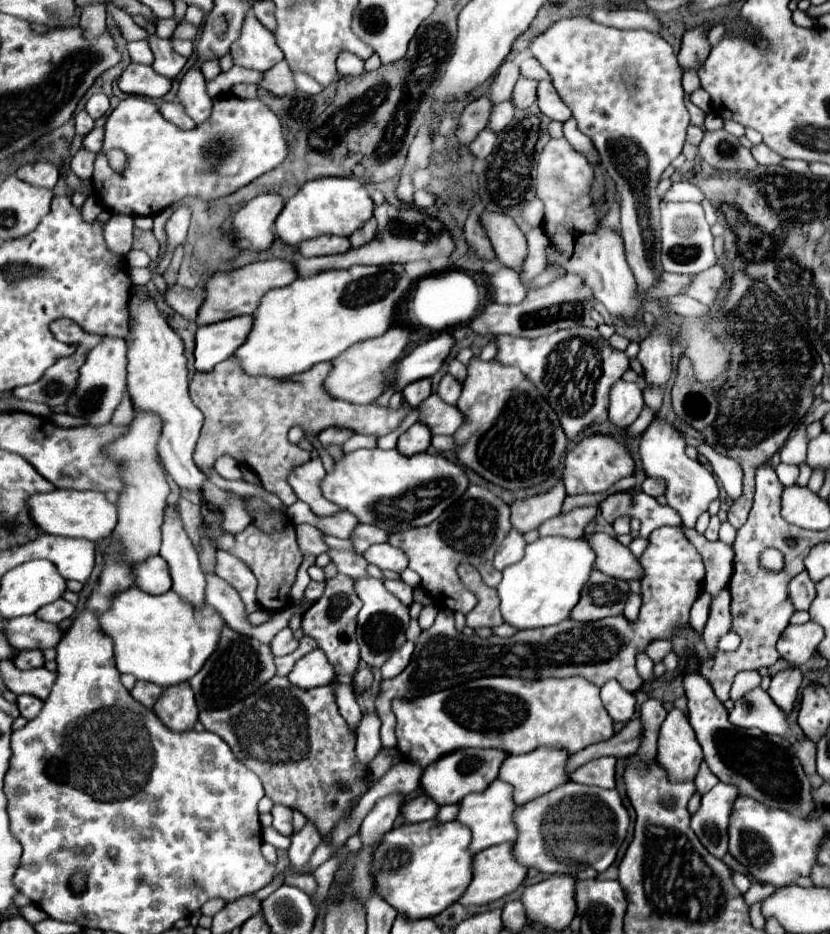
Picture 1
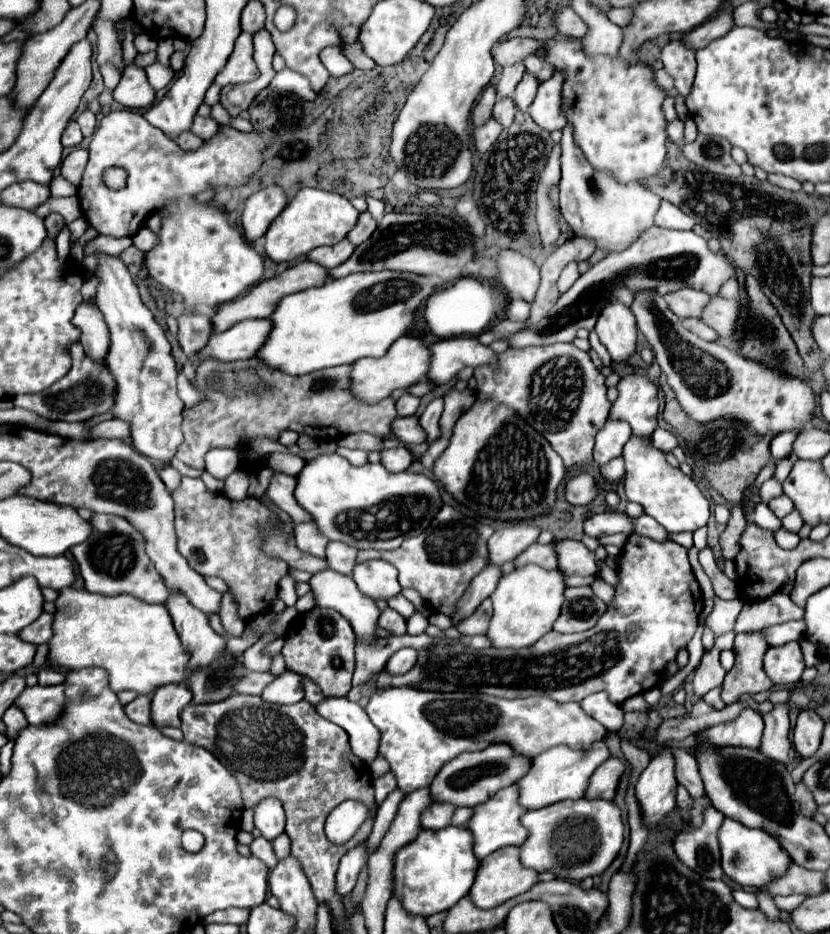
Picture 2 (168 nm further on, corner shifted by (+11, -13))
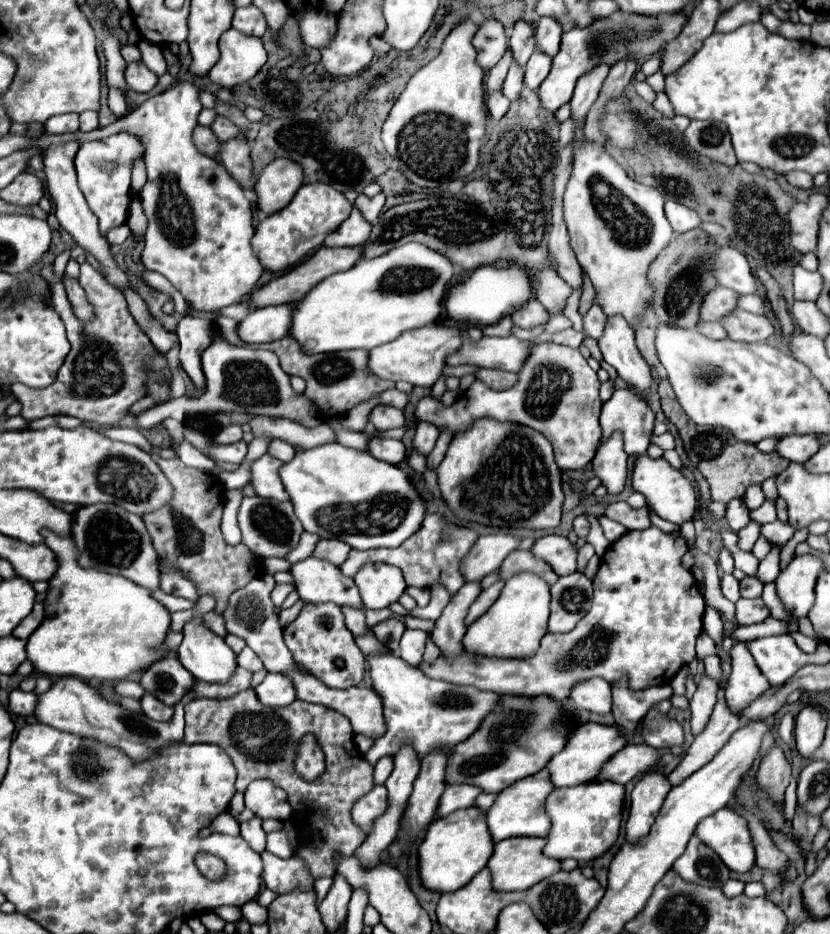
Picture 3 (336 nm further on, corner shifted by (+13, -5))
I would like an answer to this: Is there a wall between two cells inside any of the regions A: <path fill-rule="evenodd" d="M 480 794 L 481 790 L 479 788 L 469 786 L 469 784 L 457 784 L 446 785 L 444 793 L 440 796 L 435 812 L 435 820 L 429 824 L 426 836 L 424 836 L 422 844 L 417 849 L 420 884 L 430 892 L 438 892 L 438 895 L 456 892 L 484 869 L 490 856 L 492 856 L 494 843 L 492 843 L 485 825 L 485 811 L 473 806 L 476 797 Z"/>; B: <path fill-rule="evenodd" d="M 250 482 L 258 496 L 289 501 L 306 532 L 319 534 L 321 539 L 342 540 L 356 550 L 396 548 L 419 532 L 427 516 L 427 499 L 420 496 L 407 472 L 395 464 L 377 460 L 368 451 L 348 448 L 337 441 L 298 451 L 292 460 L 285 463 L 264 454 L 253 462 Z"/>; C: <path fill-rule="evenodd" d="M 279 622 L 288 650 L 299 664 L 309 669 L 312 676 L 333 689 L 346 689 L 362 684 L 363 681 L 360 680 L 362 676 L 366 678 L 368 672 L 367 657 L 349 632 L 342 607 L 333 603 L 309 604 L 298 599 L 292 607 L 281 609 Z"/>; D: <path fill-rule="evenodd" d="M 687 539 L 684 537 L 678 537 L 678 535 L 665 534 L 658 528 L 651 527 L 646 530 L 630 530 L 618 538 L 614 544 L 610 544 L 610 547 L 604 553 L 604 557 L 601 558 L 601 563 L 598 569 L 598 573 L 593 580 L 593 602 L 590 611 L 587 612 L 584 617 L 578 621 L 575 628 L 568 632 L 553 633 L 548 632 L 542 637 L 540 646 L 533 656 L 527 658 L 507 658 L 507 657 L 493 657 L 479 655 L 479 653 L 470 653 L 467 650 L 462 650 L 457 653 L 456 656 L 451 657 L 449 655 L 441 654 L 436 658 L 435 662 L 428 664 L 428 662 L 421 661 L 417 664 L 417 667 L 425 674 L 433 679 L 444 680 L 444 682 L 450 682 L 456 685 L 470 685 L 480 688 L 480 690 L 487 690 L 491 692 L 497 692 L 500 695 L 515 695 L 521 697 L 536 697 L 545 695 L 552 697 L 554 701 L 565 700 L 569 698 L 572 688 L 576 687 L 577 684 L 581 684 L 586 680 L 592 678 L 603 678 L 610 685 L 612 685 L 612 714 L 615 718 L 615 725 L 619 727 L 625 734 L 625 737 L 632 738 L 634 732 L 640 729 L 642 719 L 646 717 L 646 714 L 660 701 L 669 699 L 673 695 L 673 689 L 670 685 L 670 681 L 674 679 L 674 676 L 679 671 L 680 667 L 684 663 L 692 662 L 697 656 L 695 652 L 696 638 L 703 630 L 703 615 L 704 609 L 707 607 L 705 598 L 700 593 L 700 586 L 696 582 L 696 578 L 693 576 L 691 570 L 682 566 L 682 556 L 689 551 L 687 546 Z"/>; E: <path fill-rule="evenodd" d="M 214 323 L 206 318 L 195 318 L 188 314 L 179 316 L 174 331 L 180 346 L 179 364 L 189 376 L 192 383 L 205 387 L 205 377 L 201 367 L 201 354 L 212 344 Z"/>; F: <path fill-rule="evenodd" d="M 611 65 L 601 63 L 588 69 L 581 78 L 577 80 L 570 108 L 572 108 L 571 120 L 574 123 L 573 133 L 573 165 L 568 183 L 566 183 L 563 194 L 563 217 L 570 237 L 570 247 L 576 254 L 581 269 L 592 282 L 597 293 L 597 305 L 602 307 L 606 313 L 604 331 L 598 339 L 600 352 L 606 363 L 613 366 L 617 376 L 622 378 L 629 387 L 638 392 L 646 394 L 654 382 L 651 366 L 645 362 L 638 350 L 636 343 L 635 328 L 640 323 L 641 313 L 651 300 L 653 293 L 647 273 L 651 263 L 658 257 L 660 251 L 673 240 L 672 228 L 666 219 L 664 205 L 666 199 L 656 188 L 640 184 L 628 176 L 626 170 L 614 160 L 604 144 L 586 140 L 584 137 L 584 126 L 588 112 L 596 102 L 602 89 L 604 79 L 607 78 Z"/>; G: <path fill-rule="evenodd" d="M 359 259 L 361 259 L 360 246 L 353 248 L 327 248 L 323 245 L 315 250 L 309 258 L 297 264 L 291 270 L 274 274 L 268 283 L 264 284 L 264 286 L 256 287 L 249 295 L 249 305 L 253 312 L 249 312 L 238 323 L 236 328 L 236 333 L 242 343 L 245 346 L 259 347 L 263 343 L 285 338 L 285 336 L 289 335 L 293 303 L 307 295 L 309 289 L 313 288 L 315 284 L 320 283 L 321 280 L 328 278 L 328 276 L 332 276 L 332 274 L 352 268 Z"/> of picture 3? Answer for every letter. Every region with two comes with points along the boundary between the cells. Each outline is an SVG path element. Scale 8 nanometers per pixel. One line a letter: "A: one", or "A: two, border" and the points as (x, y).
A: two, border (472, 806), (460, 808), (443, 818), (438, 817), (435, 819)
B: two, border (283, 463), (279, 467), (278, 472), (289, 500)
C: two, border (304, 602), (297, 615), (283, 629)
D: two, border (612, 685), (622, 679), (626, 686), (633, 690), (666, 683), (669, 685)
E: one
F: two, border (606, 316), (618, 313), (634, 328)
G: two, border (292, 304), (279, 303), (253, 309)

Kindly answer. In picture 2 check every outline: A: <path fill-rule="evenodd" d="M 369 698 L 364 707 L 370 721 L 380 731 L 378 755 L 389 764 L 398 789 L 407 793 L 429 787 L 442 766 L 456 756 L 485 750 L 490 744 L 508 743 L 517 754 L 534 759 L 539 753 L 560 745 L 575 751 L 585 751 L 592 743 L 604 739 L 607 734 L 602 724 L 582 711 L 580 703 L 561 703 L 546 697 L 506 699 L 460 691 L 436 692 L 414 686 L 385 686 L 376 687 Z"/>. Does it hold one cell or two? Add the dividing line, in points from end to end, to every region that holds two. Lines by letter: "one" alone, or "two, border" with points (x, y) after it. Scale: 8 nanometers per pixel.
A: one

